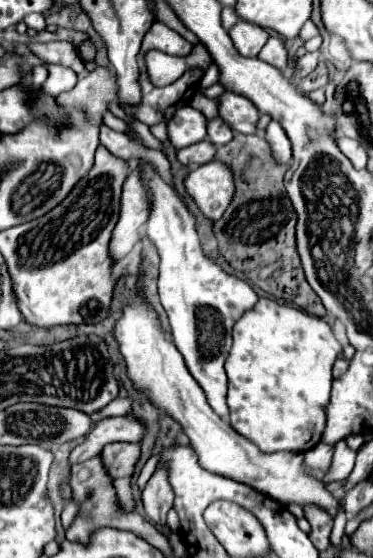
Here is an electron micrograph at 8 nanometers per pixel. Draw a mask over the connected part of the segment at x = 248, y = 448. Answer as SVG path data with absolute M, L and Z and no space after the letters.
M137 271L135 281L131 281L131 297L123 305L123 315L115 321L113 337L119 345L119 353L125 359L127 377L133 383L133 387L147 395L147 399L157 407L163 409L171 419L175 419L185 435L191 441L191 447L195 449L199 463L203 469L231 477L235 481L241 481L263 495L269 495L281 505L317 505L323 511L329 511L329 515L337 517L339 513L339 499L327 491L325 483L311 473L307 473L303 465L303 453L291 453L291 451L279 451L279 453L261 453L249 439L243 435L237 435L233 427L221 419L213 409L209 407L201 387L189 375L185 361L181 359L177 347L161 329L157 311L147 303L143 295L143 273Z

